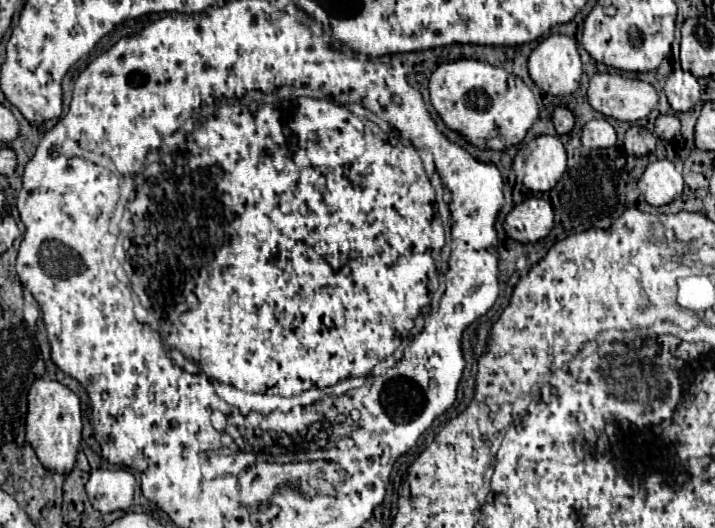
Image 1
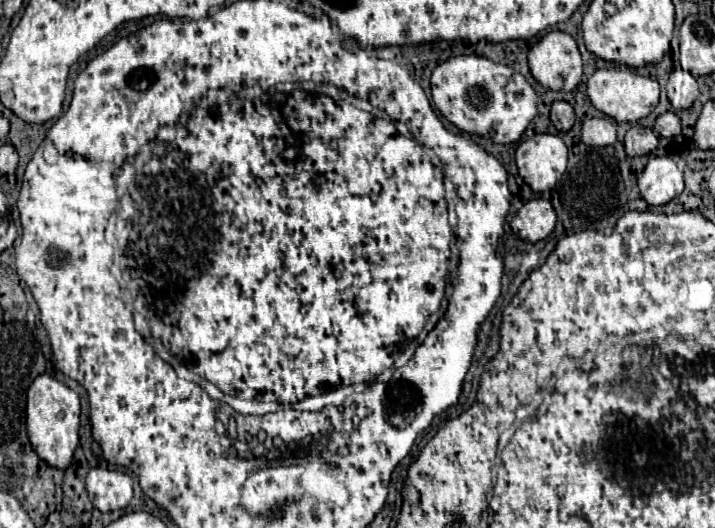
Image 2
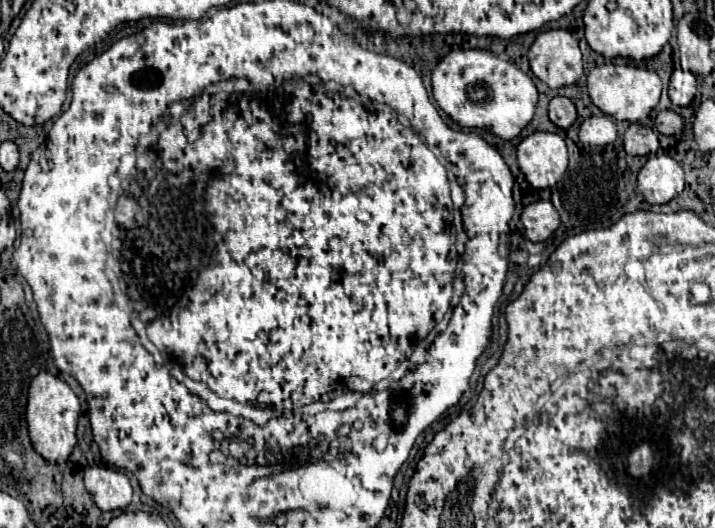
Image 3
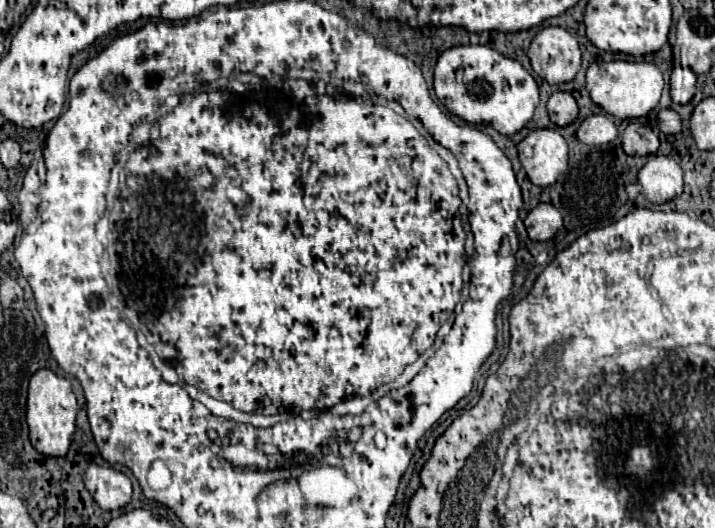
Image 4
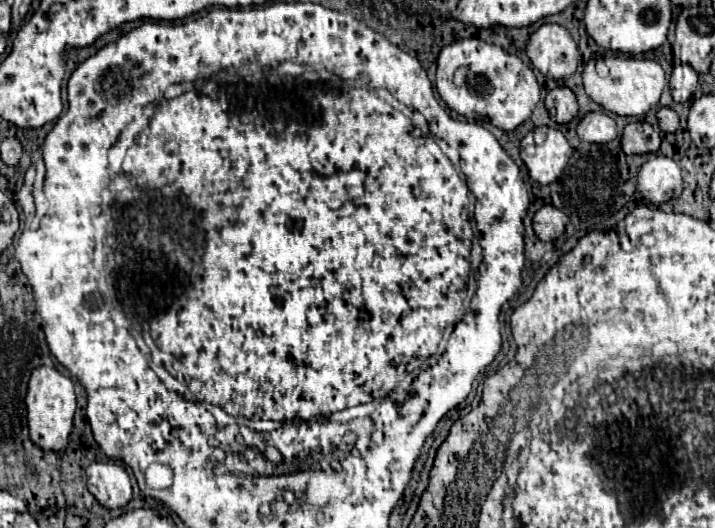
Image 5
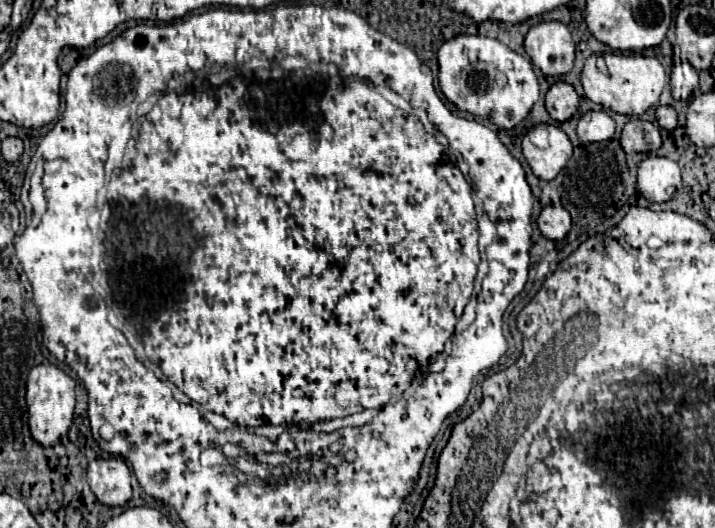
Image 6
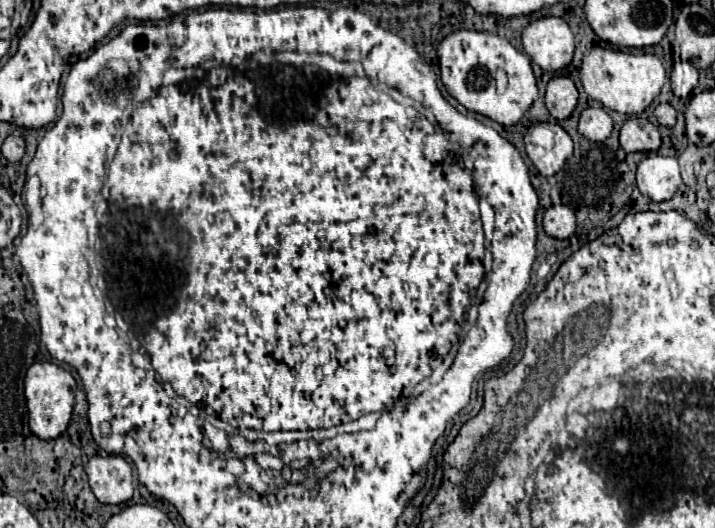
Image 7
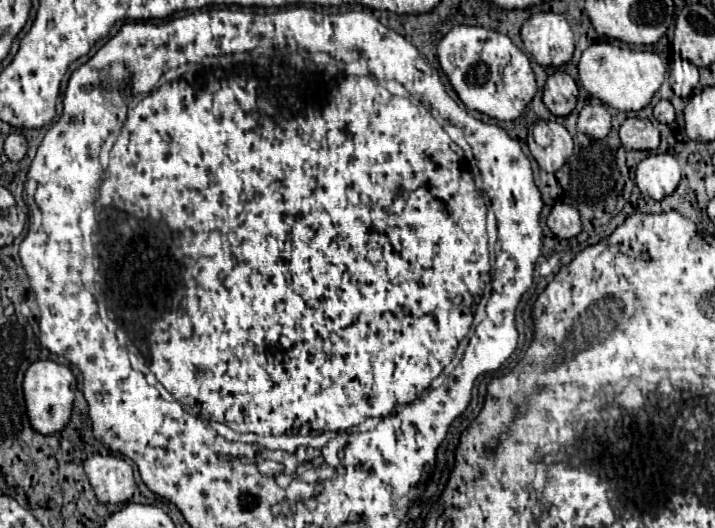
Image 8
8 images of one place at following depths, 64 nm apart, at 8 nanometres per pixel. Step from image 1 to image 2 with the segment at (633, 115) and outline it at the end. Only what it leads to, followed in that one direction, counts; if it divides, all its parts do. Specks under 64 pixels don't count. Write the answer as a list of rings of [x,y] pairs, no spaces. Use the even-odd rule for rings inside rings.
[[[602,68],[596,70],[588,78],[588,98],[590,102],[606,116],[614,118],[616,122],[638,122],[640,118],[646,118],[656,106],[658,106],[660,86],[652,78],[644,78],[640,74],[634,74],[628,68]]]

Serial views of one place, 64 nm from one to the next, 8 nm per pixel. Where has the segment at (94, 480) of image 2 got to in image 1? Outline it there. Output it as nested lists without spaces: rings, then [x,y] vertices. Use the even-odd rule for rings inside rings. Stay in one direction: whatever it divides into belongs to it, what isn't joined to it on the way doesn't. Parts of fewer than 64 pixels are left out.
[[[94,470],[86,484],[92,506],[102,512],[126,510],[132,504],[136,478],[128,470]]]

